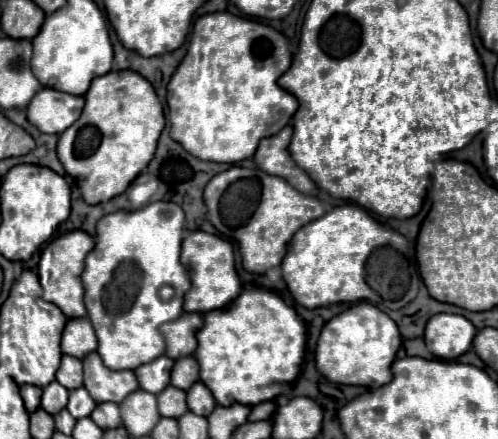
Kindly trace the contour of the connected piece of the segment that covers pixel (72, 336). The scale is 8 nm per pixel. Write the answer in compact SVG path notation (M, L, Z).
M87 317L69 319L61 337L61 351L65 355L83 359L87 353L95 349L97 349L97 337L95 337L91 321Z

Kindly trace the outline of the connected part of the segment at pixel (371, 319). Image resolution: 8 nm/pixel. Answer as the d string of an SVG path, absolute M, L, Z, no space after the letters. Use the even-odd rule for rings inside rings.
M361 301L325 323L317 341L315 363L319 373L333 383L379 389L391 381L391 363L395 361L399 347L401 333L397 329L397 323L375 305Z

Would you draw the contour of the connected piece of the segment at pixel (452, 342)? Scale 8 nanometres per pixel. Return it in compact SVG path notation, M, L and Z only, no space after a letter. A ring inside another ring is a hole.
M437 313L425 325L425 345L439 359L457 359L469 351L475 337L475 327L463 315Z

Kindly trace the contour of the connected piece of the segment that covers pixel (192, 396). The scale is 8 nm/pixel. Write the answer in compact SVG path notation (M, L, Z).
M197 381L187 391L187 405L189 405L189 411L207 417L211 413L211 409L215 407L215 399L211 397L211 391L201 381Z

